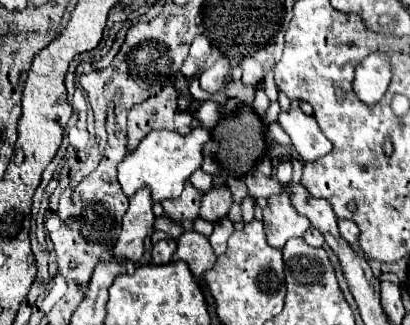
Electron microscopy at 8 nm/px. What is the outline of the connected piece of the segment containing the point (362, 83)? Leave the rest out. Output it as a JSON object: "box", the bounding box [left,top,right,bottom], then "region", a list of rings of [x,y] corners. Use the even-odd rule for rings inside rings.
{"box":[353,52,391,104],"region":[[[373,52],[365,56],[355,66],[355,78],[353,78],[353,90],[359,100],[365,104],[377,104],[383,98],[383,92],[387,90],[391,82],[391,62],[389,56],[383,52]]]}

